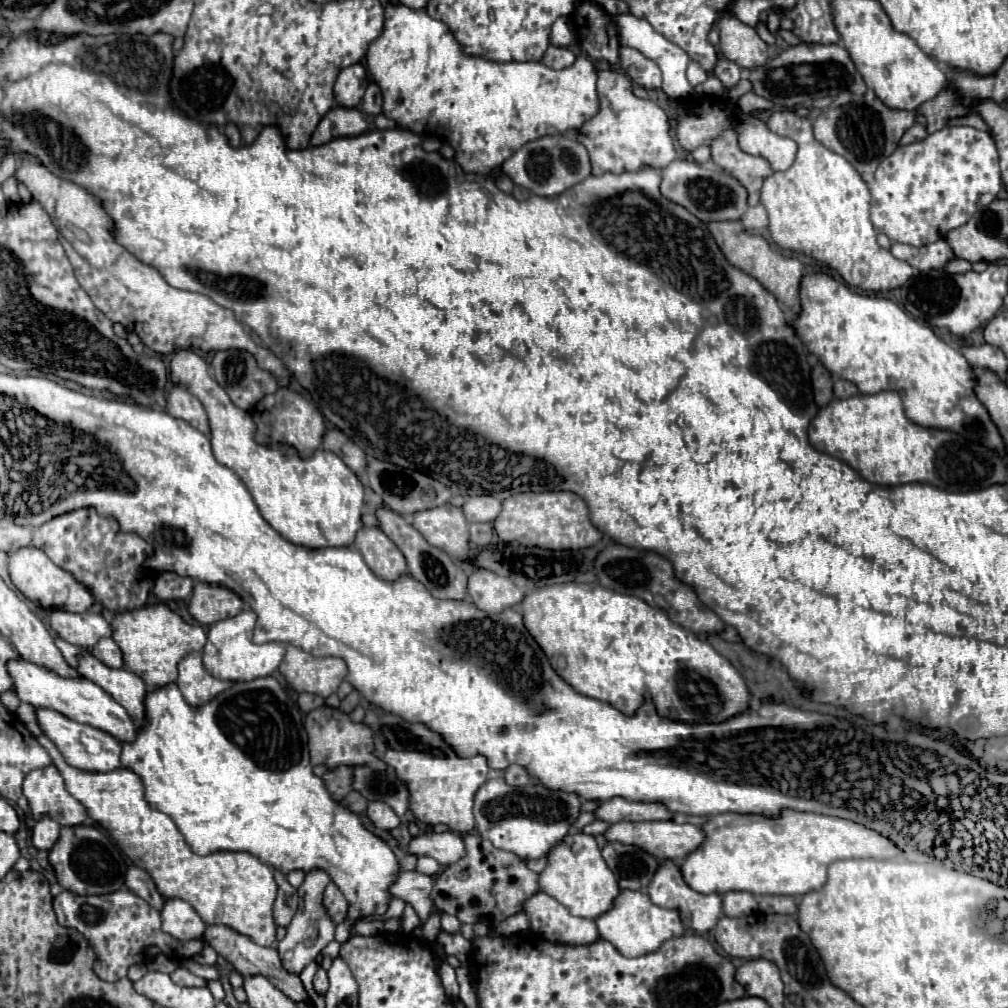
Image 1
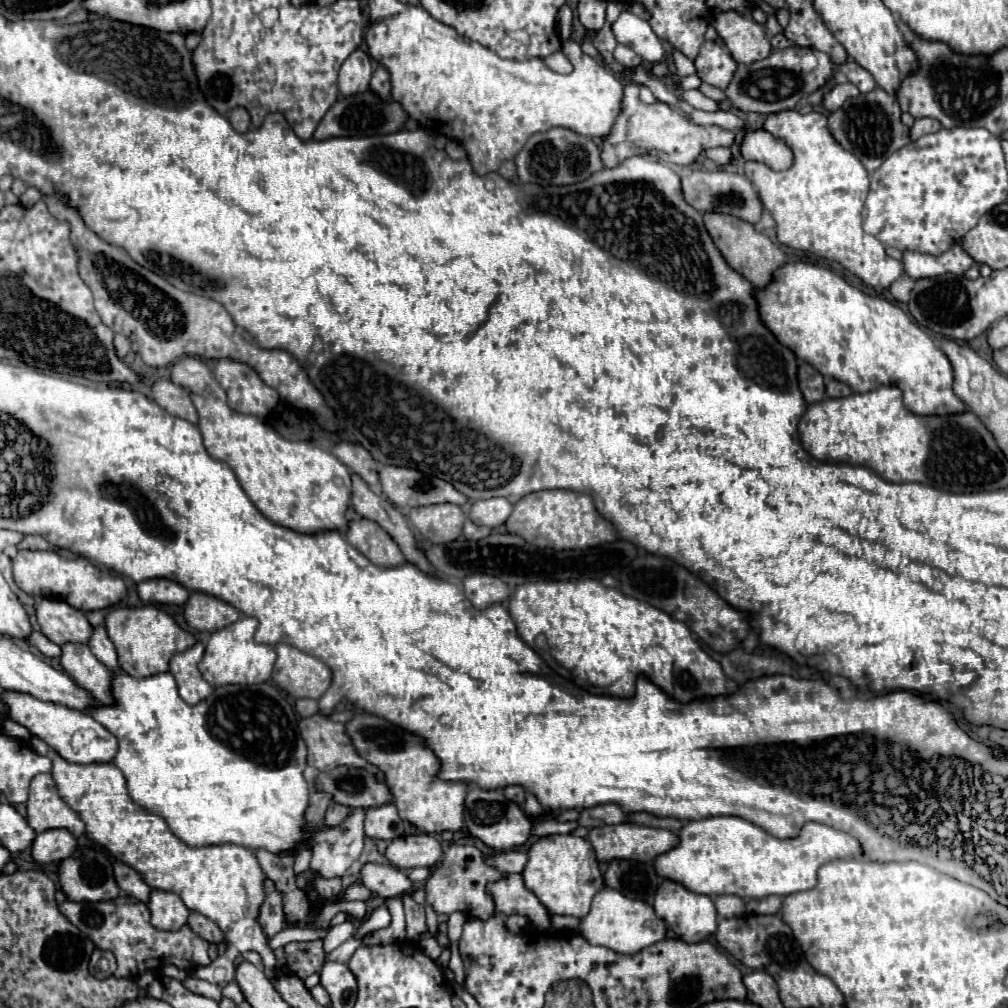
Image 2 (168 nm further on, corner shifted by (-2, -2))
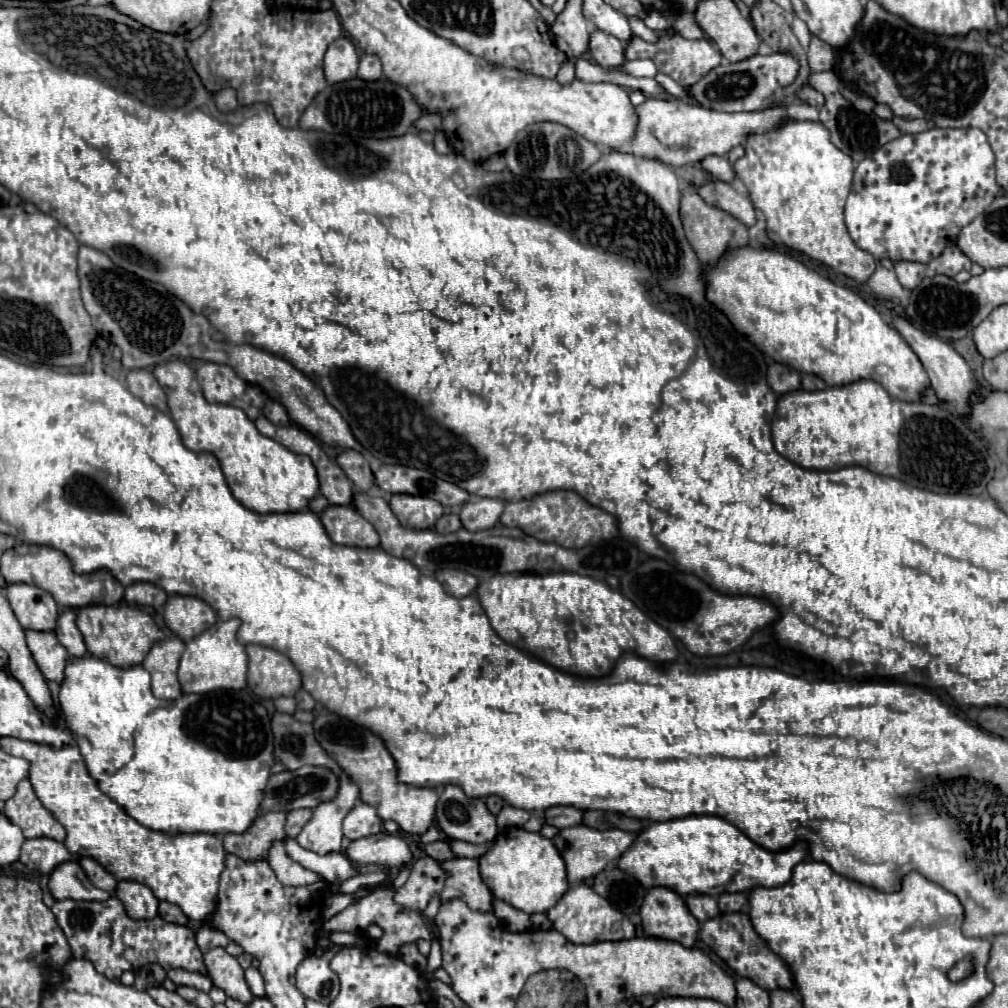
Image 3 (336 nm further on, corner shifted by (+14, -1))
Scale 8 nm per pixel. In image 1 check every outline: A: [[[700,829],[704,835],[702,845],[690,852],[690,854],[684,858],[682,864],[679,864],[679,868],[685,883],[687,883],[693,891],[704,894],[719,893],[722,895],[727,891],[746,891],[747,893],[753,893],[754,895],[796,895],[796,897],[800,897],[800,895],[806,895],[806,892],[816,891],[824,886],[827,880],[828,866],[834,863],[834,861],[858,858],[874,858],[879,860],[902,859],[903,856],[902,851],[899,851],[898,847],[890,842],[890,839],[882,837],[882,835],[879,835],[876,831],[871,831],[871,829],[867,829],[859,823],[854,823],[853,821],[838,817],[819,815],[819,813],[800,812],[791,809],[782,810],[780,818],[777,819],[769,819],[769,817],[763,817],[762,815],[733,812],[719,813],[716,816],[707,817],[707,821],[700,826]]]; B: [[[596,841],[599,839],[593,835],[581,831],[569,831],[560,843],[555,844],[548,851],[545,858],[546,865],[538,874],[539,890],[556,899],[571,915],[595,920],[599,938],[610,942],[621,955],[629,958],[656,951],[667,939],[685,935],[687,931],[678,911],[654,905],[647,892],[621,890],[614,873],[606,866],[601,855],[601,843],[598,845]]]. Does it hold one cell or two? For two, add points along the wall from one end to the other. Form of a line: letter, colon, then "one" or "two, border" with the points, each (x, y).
A: one
B: two, border (621, 890), (613, 899), (611, 906), (595, 920)

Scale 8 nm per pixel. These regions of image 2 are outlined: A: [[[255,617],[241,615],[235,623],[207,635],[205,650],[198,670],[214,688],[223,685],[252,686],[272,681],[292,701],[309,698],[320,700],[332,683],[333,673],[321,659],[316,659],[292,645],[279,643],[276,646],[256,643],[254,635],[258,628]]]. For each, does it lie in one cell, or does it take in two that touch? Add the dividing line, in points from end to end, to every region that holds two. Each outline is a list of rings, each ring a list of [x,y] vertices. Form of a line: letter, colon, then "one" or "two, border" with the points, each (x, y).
A: two, border (275, 646), (276, 658), (273, 662), (271, 680)

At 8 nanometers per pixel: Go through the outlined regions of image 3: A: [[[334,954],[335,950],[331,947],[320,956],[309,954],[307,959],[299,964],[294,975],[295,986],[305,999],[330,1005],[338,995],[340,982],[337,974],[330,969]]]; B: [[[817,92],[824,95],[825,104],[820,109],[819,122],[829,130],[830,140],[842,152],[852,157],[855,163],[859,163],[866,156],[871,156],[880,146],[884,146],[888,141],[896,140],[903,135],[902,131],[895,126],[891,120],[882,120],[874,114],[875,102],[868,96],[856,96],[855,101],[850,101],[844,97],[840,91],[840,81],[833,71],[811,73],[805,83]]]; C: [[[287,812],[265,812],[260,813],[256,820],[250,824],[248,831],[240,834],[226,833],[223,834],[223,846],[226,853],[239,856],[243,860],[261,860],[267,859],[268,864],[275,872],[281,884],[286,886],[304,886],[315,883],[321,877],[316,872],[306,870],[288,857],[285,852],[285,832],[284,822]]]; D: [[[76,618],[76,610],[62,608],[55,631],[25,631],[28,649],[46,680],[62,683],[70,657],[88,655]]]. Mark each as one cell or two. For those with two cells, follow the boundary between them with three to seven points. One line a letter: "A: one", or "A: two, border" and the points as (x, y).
A: one
B: one
C: two, border (284, 841), (275, 839), (267, 849), (267, 858)
D: two, border (54, 631), (53, 633), (59, 643), (71, 656)

